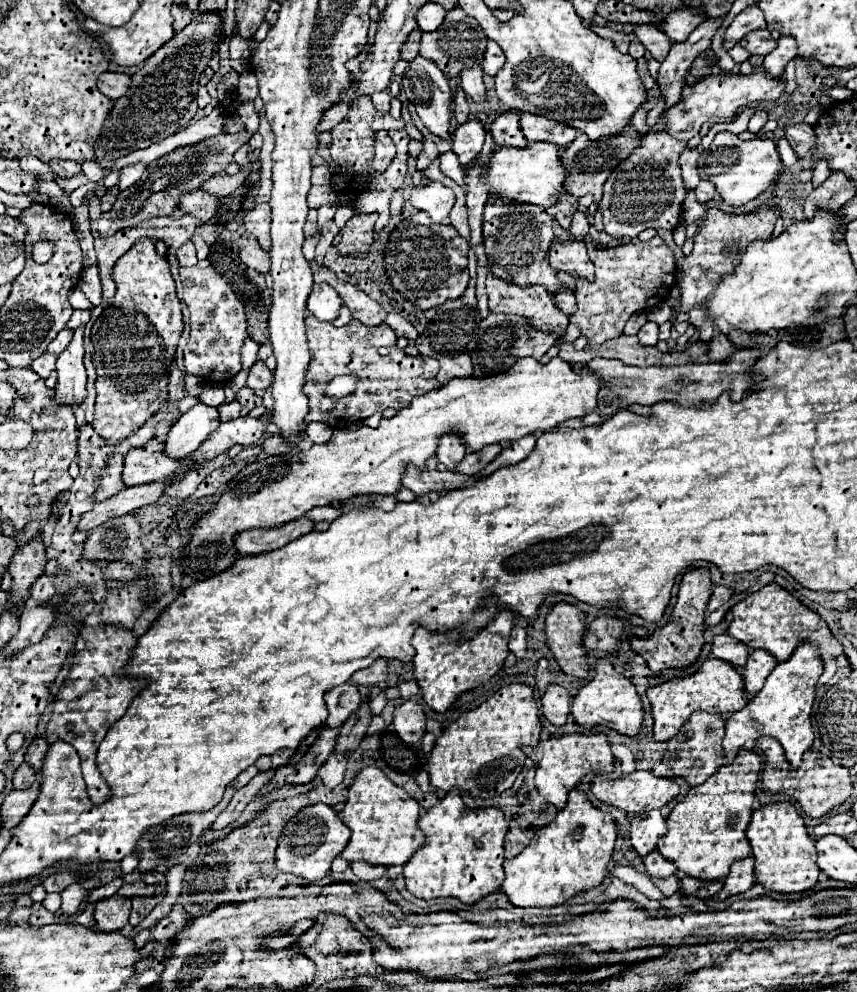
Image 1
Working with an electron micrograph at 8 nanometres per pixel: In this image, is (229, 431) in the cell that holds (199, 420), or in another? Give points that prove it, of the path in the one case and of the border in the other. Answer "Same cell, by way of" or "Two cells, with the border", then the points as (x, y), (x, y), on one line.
Two cells, with the border (183, 461), (185, 457), (193, 455), (200, 448), (208, 439), (208, 436), (220, 427), (221, 422)

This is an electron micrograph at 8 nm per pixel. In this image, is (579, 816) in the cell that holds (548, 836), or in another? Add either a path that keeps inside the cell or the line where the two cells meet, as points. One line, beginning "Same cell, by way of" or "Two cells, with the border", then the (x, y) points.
Same cell, by way of (566, 829)

